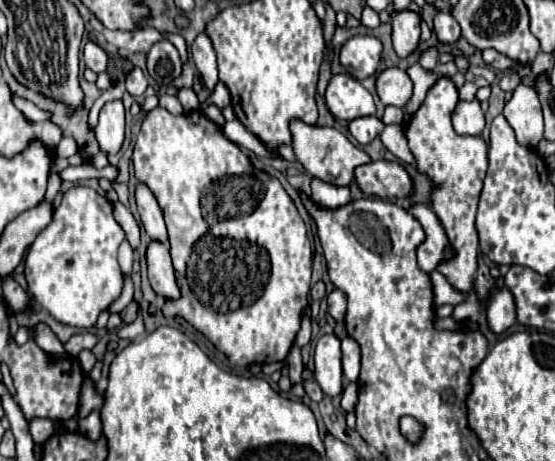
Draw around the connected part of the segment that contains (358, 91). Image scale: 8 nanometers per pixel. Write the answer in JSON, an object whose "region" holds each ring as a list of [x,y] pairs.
{"region":[[[337,73],[329,79],[325,103],[339,121],[351,121],[377,113],[373,95],[357,79],[343,73]]]}

